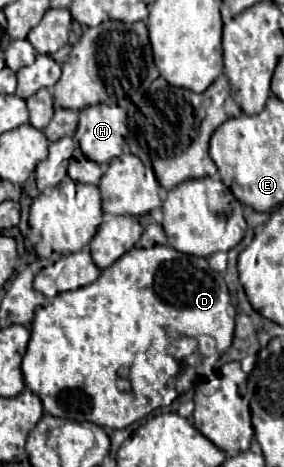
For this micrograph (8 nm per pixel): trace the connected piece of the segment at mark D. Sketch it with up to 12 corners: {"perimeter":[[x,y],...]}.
{"perimeter":[[133,248],[39,306],[51,416],[127,428],[231,346],[205,258]]}

